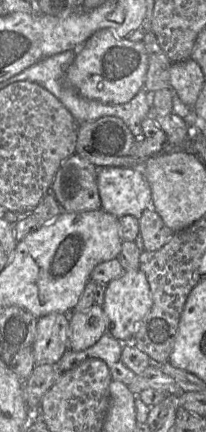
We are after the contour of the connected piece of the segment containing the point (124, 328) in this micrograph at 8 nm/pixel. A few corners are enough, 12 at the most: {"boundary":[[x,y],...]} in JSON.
{"boundary":[[140,269],[107,283],[107,331],[133,341],[153,304]]}

